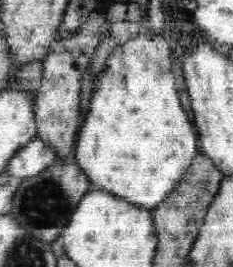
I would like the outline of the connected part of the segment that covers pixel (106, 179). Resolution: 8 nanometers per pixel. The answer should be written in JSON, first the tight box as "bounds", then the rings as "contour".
{"bounds":[74,26,200,210],"contour":[[[142,26],[134,39],[128,41],[128,43],[123,43],[122,46],[116,47],[112,51],[112,55],[106,58],[105,68],[100,73],[97,73],[95,77],[93,94],[90,100],[90,110],[83,119],[83,125],[79,127],[74,151],[77,165],[87,174],[87,178],[92,185],[90,191],[92,189],[106,190],[116,197],[132,202],[135,206],[151,210],[159,203],[162,203],[177,187],[178,183],[183,180],[184,173],[188,170],[189,165],[192,165],[192,160],[200,153],[200,149],[198,148],[199,140],[196,137],[197,132],[195,131],[194,124],[190,122],[186,115],[186,110],[183,108],[178,88],[175,84],[171,57],[169,42],[160,33],[156,32],[156,29],[152,28],[152,26]]]}

